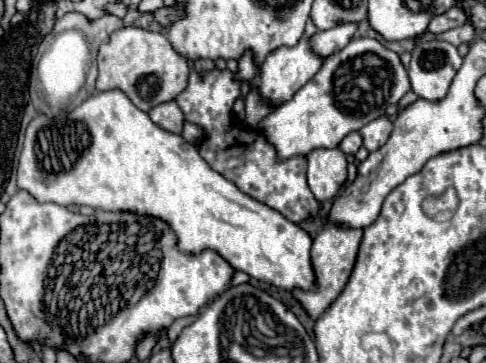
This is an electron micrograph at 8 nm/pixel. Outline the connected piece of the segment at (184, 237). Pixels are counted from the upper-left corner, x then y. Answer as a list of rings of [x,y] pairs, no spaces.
[[[122,90],[94,92],[72,112],[66,110],[56,116],[36,114],[26,128],[18,164],[18,188],[28,190],[38,202],[92,206],[108,212],[132,210],[136,214],[152,214],[172,226],[178,236],[178,250],[184,254],[198,254],[200,250],[210,248],[222,254],[234,270],[246,272],[254,280],[274,284],[288,292],[294,288],[316,290],[316,276],[310,262],[310,234],[280,212],[240,192],[200,158],[194,144],[186,142],[180,134],[172,134],[154,124]]]

